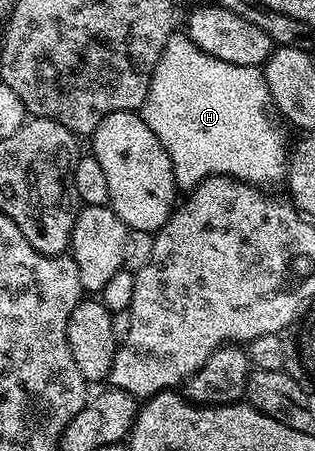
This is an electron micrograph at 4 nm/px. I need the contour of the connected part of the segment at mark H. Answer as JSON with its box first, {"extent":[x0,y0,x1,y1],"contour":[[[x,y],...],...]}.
{"extent":[139,33,287,193],"contour":[[[174,33],[167,41],[167,45],[155,65],[149,92],[145,98],[145,104],[139,109],[139,114],[143,121],[147,121],[147,129],[151,129],[151,133],[155,133],[155,137],[159,137],[159,145],[163,145],[163,149],[167,149],[167,157],[171,157],[171,161],[173,162],[175,181],[182,192],[188,193],[192,191],[204,179],[209,179],[213,175],[231,175],[233,178],[241,180],[242,183],[251,183],[253,186],[262,189],[272,188],[269,187],[272,183],[284,184],[286,182],[287,143],[285,147],[285,139],[281,136],[280,129],[277,128],[278,120],[271,110],[269,90],[267,89],[267,81],[265,80],[265,73],[262,68],[248,67],[247,65],[231,65],[231,61],[219,61],[219,57],[203,53],[203,49],[199,49],[199,45],[195,45],[195,41],[191,41],[188,34]]]}

